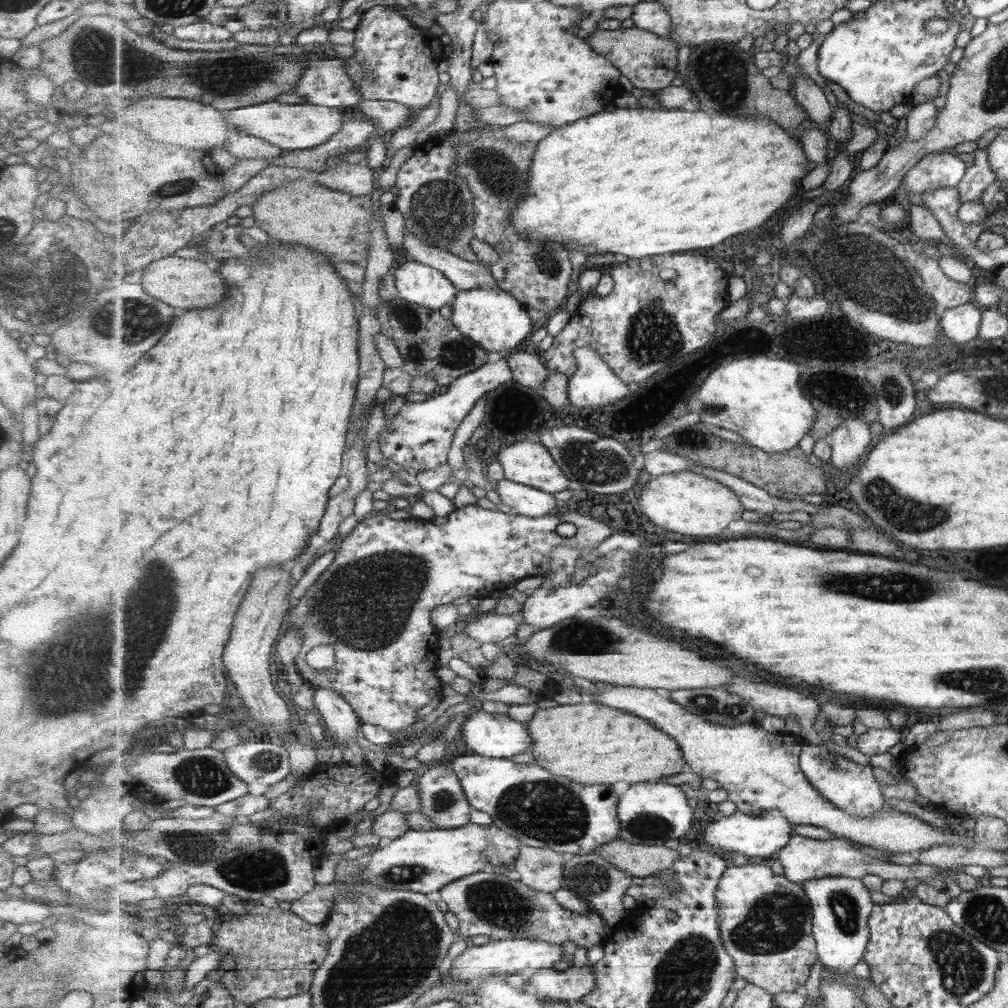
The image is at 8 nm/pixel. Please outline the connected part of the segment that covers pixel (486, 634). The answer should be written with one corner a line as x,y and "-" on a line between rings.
522,612
503,616
502,614
479,614
479,618
471,618
466,626
459,628
462,634
474,639
477,644
487,642
504,642
508,645
514,639
519,624
524,622

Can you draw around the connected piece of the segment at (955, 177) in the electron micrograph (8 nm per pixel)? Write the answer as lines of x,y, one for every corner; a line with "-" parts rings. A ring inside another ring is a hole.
939,151
929,153
905,175
904,184
895,195
893,204
904,204
909,208
908,196
911,192
923,196
927,191
958,187
959,183
962,182
963,177
966,175
967,169
967,162
963,162
960,156
957,158
955,152

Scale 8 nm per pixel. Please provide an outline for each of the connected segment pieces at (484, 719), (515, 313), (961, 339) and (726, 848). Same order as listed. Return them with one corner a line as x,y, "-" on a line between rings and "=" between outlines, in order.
481,707
470,714
462,726
462,740
470,748
473,755
489,758
509,759
515,754
531,752
533,739
524,722
513,720
509,715
487,712
=
499,286
459,291
452,304
450,319
460,332
490,353
506,354
523,347
525,338
533,332
533,320
527,312
527,306
518,297
=
975,302
946,309
941,318
942,334
957,345
973,342
978,336
983,310
=
774,809
765,815
737,811
735,814
718,819
708,819
703,829
704,842
713,846
715,852
737,852
741,856
771,856
785,848
795,836
790,820
780,810

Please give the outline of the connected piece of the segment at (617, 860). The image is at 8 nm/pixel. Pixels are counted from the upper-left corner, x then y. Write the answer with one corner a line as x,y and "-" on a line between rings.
619,839
598,848
598,854
633,877
645,880
658,872
673,868
679,852
667,846
633,844

